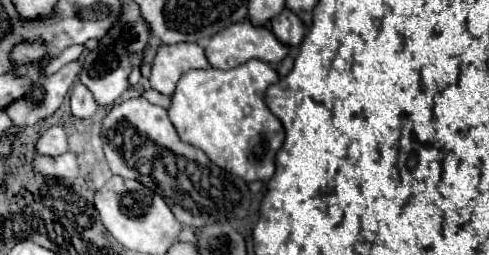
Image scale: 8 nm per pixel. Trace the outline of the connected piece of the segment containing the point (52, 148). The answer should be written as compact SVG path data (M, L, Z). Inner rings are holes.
M51 126L47 128L39 140L35 142L35 150L39 154L47 154L47 156L61 156L67 152L67 136L63 132L61 126Z

